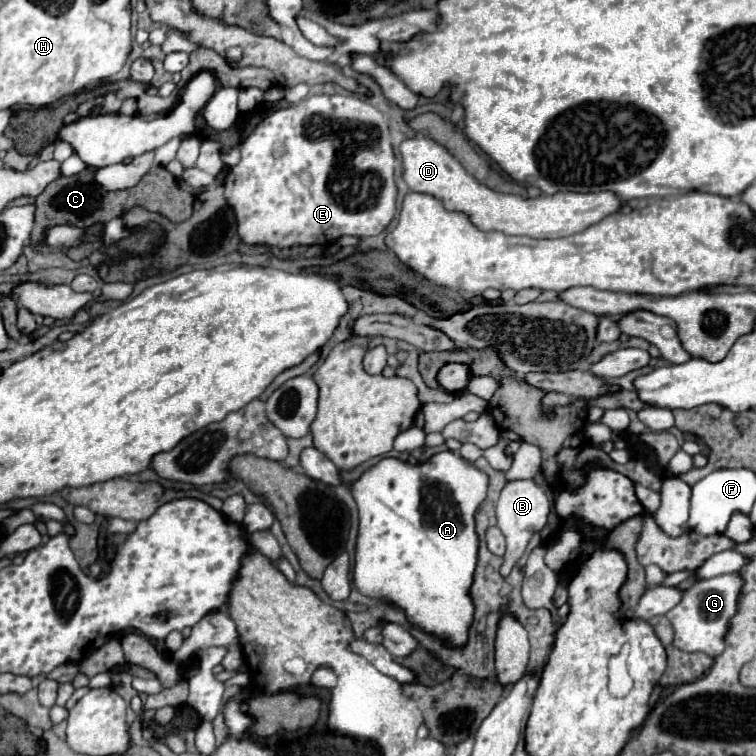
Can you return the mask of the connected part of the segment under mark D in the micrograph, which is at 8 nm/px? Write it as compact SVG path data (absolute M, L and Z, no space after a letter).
M418 135L414 139L406 139L400 145L400 153L404 159L404 181L414 193L434 195L444 203L448 211L464 213L474 227L482 231L500 231L506 235L526 235L534 239L556 239L580 233L590 225L600 223L604 217L620 211L622 201L612 191L600 193L556 193L556 195L540 195L534 199L524 199L520 195L504 195L488 189L470 177L464 167L436 141Z

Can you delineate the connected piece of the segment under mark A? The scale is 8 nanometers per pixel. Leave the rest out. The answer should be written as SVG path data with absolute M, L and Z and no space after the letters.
M440 451L440 453L432 455L428 461L418 463L418 465L404 463L404 461L396 459L396 457L384 457L376 465L366 469L350 485L350 493L352 493L352 497L354 497L356 505L358 505L358 539L356 539L356 553L354 553L354 585L356 585L356 589L360 593L364 593L366 597L378 599L378 601L382 601L382 603L386 603L390 607L396 607L396 609L404 611L406 621L410 623L410 627L422 629L430 637L436 637L436 639L444 641L444 645L448 649L456 649L456 647L464 647L466 645L468 629L470 629L470 625L474 621L474 605L470 597L470 587L474 583L474 571L476 571L476 563L478 563L478 533L476 533L474 513L478 511L478 507L486 499L488 483L490 483L488 475L484 471L480 471L478 467L474 467L470 461L466 461L464 457L460 457L454 451Z

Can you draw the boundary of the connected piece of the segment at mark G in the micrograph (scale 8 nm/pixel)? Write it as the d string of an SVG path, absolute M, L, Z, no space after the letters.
M728 573L728 575L696 581L684 593L682 601L666 613L666 617L674 627L674 647L688 653L702 651L710 657L718 657L724 651L730 619L738 613L738 599L742 587L744 587L744 579L740 573Z

